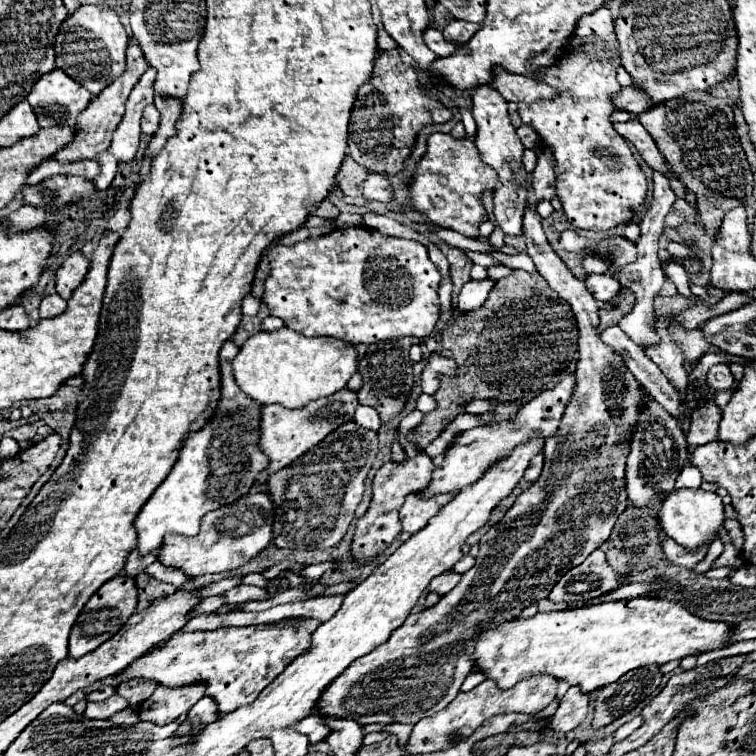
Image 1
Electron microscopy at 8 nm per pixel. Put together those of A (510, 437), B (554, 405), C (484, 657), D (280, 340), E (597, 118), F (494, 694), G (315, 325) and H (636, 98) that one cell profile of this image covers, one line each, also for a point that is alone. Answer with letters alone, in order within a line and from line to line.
A B
C
D
E
F
G
H

